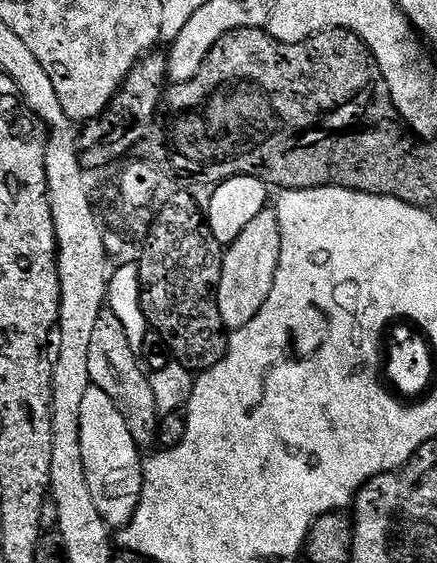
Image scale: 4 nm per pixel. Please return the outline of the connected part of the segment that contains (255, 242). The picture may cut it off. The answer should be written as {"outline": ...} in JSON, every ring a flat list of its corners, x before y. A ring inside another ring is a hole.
{"outline":[[266,206,259,215,248,224,225,249,221,258,221,277,217,287,219,314,223,318,226,329,236,330,247,326,259,310,263,310,263,302,267,302,267,294,271,294,271,286,275,286,275,270,279,266,279,218,272,207]]}

